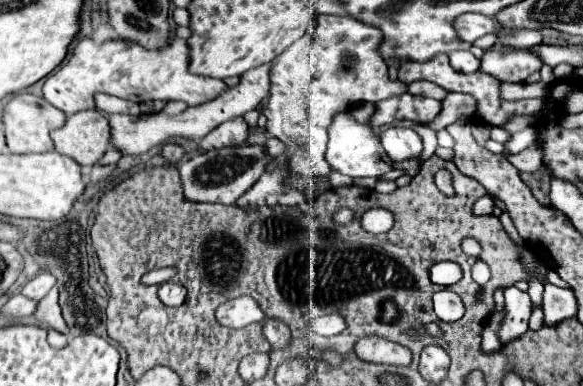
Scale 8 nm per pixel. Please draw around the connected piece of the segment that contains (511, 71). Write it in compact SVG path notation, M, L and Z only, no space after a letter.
M529 49L511 51L485 51L481 59L481 71L497 77L499 81L523 83L531 73L543 67L543 59Z

